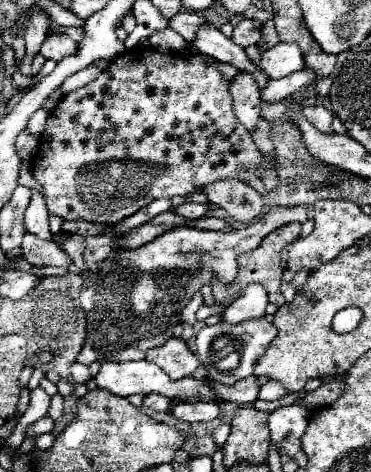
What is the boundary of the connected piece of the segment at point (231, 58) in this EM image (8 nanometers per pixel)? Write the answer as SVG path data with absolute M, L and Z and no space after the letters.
M212 24L200 28L200 32L198 32L196 40L192 42L192 46L196 46L202 54L212 56L212 58L218 60L218 62L232 64L232 66L236 66L238 70L244 70L244 72L252 74L252 78L256 80L260 92L262 92L264 84L268 84L268 76L264 76L264 72L260 72L258 64L252 62L252 60L246 56L244 48L236 46L236 44L232 42L232 38L224 36L224 34L222 34L218 28L214 28Z

